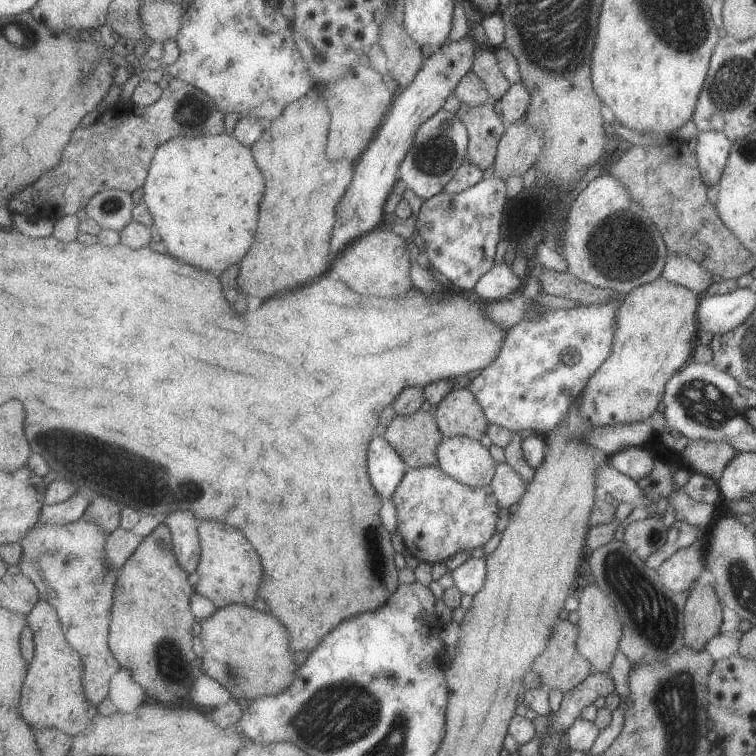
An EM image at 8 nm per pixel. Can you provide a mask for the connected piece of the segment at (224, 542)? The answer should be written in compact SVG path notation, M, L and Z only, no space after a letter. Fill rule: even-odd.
M206 520L206 522L202 522L201 542L203 556L198 572L200 583L197 591L199 594L214 600L220 608L236 604L236 602L254 606L266 572L264 572L262 556L254 548L254 544L248 540L248 536L242 530L232 528L228 524L222 524L216 520Z

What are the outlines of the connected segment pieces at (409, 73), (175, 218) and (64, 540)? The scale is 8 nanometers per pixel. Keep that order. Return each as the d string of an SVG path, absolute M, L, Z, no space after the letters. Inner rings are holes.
M392 13L384 20L380 36L379 44L387 55L388 69L399 83L399 91L403 91L416 80L427 60L423 46L412 38L407 25L397 22Z
M234 133L198 136L198 138L176 138L164 144L155 157L149 180L145 187L144 202L150 206L157 228L168 242L170 250L200 268L228 270L242 262L252 250L258 228L260 208L266 196L266 178L260 170L252 147L246 146Z
M84 518L73 524L64 524L64 526L38 522L36 528L28 532L28 536L22 540L24 560L20 566L21 573L28 576L40 588L44 601L50 602L57 608L65 626L68 641L82 654L85 661L86 694L88 694L90 704L96 707L110 699L114 676L117 676L123 668L121 661L118 660L110 646L120 573L110 568L108 558L106 558L106 544L109 539L108 532L100 524L88 522Z

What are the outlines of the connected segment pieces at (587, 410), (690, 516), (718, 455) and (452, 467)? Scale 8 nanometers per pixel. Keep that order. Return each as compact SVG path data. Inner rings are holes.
M662 275L658 280L638 286L633 292L628 293L616 312L618 322L614 326L612 352L602 362L602 366L588 378L586 387L578 398L578 412L580 412L578 416L582 416L593 427L642 422L651 418L663 401L668 380L691 361L692 340L698 335L696 313L700 297L700 294L684 286L664 280Z
M681 488L672 493L665 503L676 510L676 521L686 522L690 526L696 526L705 531L710 530L716 506L692 500Z
M689 440L688 446L681 452L692 472L704 474L716 482L736 454L738 452L730 444L706 440Z
M470 436L445 438L438 450L441 468L458 482L474 488L490 485L496 462L483 443Z

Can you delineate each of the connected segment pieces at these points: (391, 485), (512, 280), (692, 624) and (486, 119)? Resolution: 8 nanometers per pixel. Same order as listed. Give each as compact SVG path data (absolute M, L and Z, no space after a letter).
M383 431L374 440L370 450L372 450L370 452L370 472L374 476L374 484L378 492L382 492L384 500L394 500L398 488L401 487L411 468L398 450L390 444Z
M506 262L494 264L486 275L482 276L476 292L480 292L482 300L500 301L508 299L510 292L516 292L522 278L514 272L513 266Z
M698 581L689 589L685 605L685 646L694 650L705 650L706 642L717 636L723 621L723 613L720 600L715 593L715 588L710 585L700 584Z
M490 101L484 106L463 104L458 112L470 130L469 156L474 164L478 164L482 171L496 164L497 148L504 135L504 124L500 116L490 106Z

